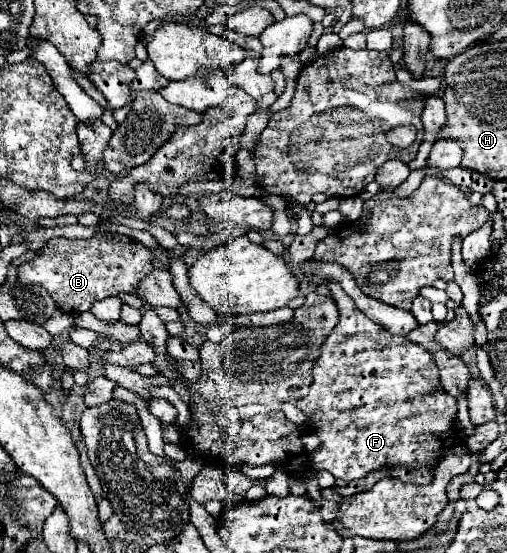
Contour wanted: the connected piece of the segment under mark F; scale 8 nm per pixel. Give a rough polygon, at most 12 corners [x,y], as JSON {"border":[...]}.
{"border":[[334,281],[340,321],[298,407],[312,469],[436,467],[456,399],[420,345]]}

